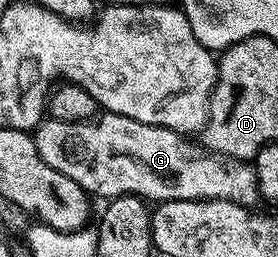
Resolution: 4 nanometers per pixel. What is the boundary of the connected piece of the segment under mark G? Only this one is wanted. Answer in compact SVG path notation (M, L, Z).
M102 111L92 120L79 122L59 122L52 118L45 118L37 125L32 137L39 150L39 158L43 158L43 162L47 162L51 170L59 170L59 174L67 174L71 182L75 182L93 198L140 196L146 202L230 200L246 206L253 206L253 203L259 200L257 170L252 163L226 159L201 146L193 148L192 142L189 141L192 139L186 138L180 132L135 122L135 118L127 118L114 112Z

